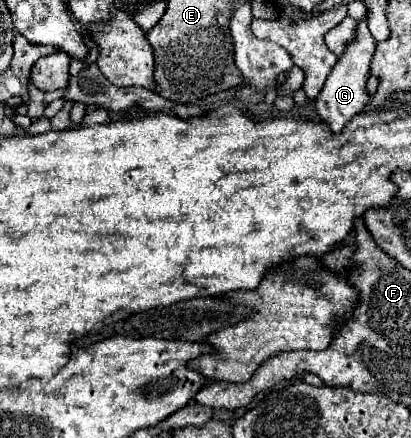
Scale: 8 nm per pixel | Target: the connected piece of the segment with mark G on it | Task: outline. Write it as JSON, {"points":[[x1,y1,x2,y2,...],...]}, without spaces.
{"points":[[364,18,364,20,358,22,356,36,348,42,348,46,344,48,344,54,338,58,336,66,332,68,324,88,316,96,316,110,334,134,342,132,342,128,352,120,352,116,362,112,366,102,368,102,366,80,370,76,370,60,372,60,374,50,376,50,376,40,372,38,372,34,368,30,368,24,366,24,366,18]]}

